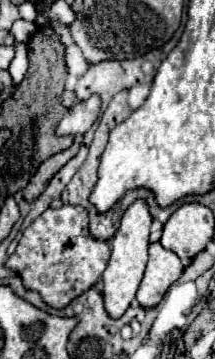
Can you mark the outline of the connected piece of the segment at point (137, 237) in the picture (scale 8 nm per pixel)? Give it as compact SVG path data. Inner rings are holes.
M137 199L133 205L127 207L127 211L121 217L121 225L113 237L111 245L111 261L103 273L103 299L105 299L105 309L113 319L119 319L125 309L131 305L135 299L135 291L143 279L145 263L147 263L147 247L149 247L149 227L151 227L151 213L149 205L145 199Z

